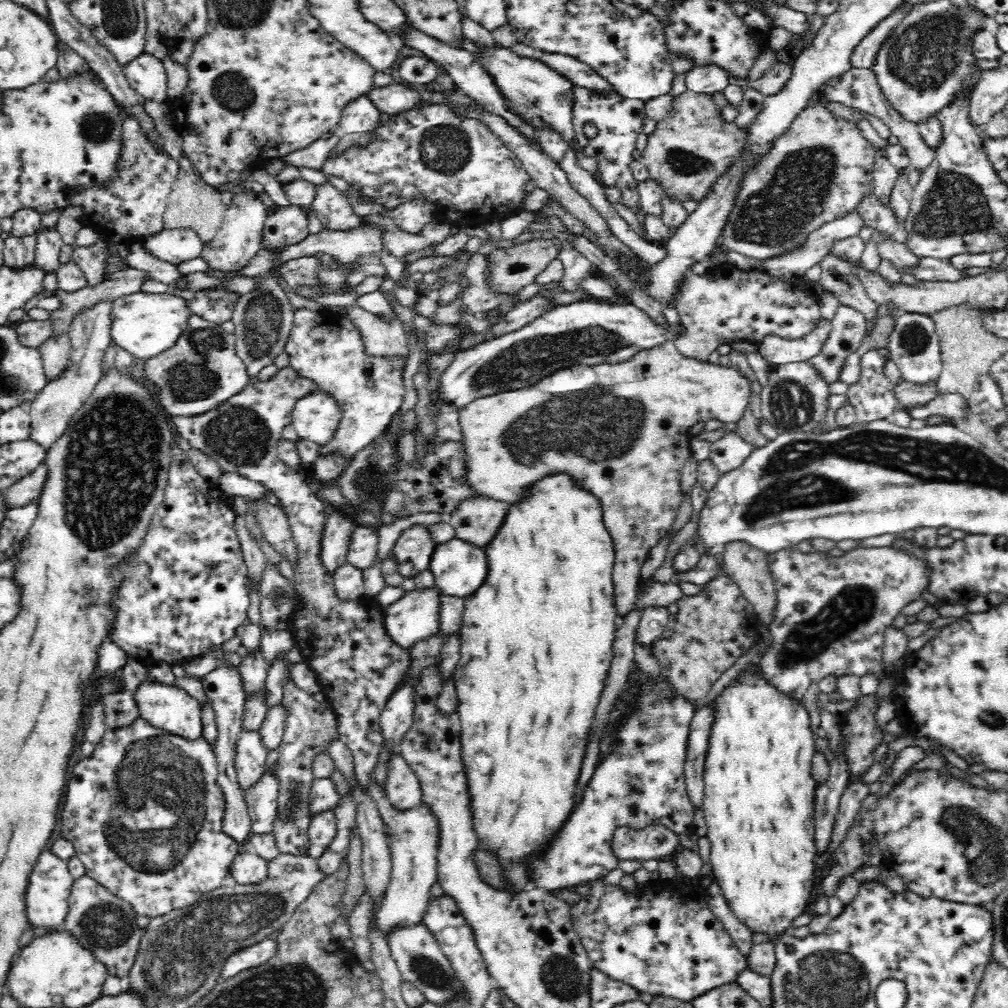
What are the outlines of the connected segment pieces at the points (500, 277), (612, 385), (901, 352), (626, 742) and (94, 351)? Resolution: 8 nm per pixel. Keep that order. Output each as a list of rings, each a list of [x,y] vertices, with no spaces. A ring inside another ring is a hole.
[[[530,239],[510,248],[500,248],[484,255],[489,274],[488,286],[494,295],[516,295],[526,285],[534,283],[534,278],[543,272],[550,262],[557,258],[559,249],[552,239]]]
[[[666,340],[658,346],[648,350],[638,351],[630,360],[619,363],[604,363],[596,365],[572,364],[552,372],[541,378],[530,386],[524,386],[516,390],[500,391],[498,394],[484,395],[476,398],[464,406],[458,408],[460,415],[461,442],[464,445],[465,456],[465,478],[464,481],[472,488],[473,493],[478,496],[492,498],[501,502],[518,502],[530,484],[534,485],[545,475],[568,473],[580,482],[580,487],[592,492],[602,503],[603,519],[608,533],[614,539],[615,563],[613,566],[614,595],[616,598],[616,611],[619,615],[630,613],[637,602],[637,590],[640,580],[640,568],[646,560],[647,553],[651,548],[658,545],[672,530],[672,524],[676,522],[676,512],[684,500],[682,491],[682,470],[689,460],[689,429],[694,424],[704,420],[720,420],[722,423],[740,422],[744,416],[747,403],[751,397],[750,380],[742,377],[740,372],[731,366],[710,363],[700,358],[684,356],[675,345],[673,340]]]
[[[900,312],[886,347],[890,351],[891,361],[896,363],[906,381],[914,384],[930,384],[939,379],[942,370],[941,350],[938,333],[931,317]]]
[[[644,678],[641,688],[641,701],[619,728],[613,751],[596,766],[576,810],[544,850],[524,860],[530,886],[550,892],[574,890],[587,882],[603,879],[619,863],[610,843],[617,827],[641,829],[660,824],[677,833],[692,829],[696,807],[686,793],[684,766],[695,705],[682,697],[672,697],[664,678],[655,685]],[[632,780],[638,780],[640,786],[632,786]]]
[[[100,300],[72,318],[68,324],[68,342],[70,348],[70,364],[64,372],[52,378],[47,385],[39,390],[38,396],[26,406],[31,416],[29,438],[49,449],[62,434],[64,434],[74,412],[82,406],[84,400],[92,394],[94,386],[101,376],[101,366],[105,357],[105,350],[112,343],[112,309],[113,302]]]

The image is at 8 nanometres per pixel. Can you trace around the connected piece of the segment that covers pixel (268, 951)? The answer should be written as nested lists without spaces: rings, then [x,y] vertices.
[[[275,936],[238,950],[224,962],[221,981],[234,977],[240,972],[258,968],[268,960],[272,960],[276,954],[278,954],[278,941],[275,940]]]

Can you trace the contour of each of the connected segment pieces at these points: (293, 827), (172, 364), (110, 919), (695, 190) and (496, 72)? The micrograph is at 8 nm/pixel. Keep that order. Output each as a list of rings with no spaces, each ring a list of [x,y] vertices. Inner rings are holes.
[[[290,675],[284,682],[282,708],[286,709],[286,724],[279,750],[279,756],[274,763],[273,772],[278,779],[278,816],[272,824],[272,834],[279,850],[279,854],[296,856],[308,855],[309,824],[314,814],[310,810],[310,791],[315,776],[312,762],[316,754],[324,753],[325,745],[333,739],[339,739],[337,731],[337,714],[331,706],[323,707],[312,697],[298,688]]]
[[[192,315],[186,332],[172,348],[145,361],[143,378],[159,388],[156,398],[169,415],[195,417],[209,413],[239,395],[252,380],[234,346],[235,335],[224,331],[221,324]]]
[[[84,875],[74,881],[69,896],[69,911],[66,918],[64,918],[62,930],[68,931],[79,940],[83,948],[90,950],[92,955],[107,967],[109,975],[118,976],[122,981],[126,982],[132,971],[132,966],[135,964],[139,944],[144,934],[142,928],[139,928],[138,924],[136,924],[137,915],[134,907],[128,901],[116,896],[88,875]]]
[[[687,88],[674,97],[672,110],[647,138],[641,160],[649,170],[649,178],[655,180],[672,200],[683,204],[692,199],[699,204],[732,165],[745,159],[752,123],[742,130],[734,121],[724,122],[711,95],[698,94]]]
[[[464,37],[463,40],[462,49],[474,53],[478,57],[478,61],[484,67],[488,67],[487,70],[496,79],[500,90],[507,95],[511,110],[538,130],[542,126],[550,125],[554,131],[564,136],[567,142],[575,138],[573,106],[576,84],[536,58],[518,56],[510,48],[501,46],[483,52],[483,49],[475,46],[470,39]]]

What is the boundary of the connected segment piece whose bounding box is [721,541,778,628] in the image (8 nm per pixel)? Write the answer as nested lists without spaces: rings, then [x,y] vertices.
[[[743,541],[726,544],[721,550],[723,551],[722,574],[728,575],[740,587],[760,622],[764,622],[769,628],[769,624],[775,619],[775,613],[778,610],[778,592],[770,574],[768,553],[755,546],[749,546]]]

